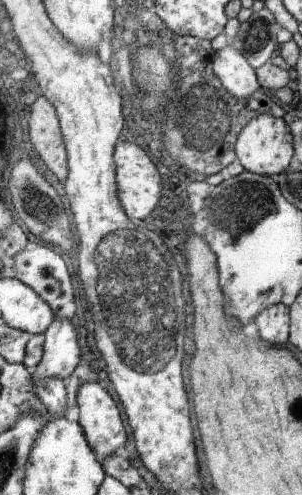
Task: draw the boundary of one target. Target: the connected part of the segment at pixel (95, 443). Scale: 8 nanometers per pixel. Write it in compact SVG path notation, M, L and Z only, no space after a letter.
M85 381L77 391L76 404L79 406L78 423L100 460L114 455L117 449L125 445L121 413L99 383Z

